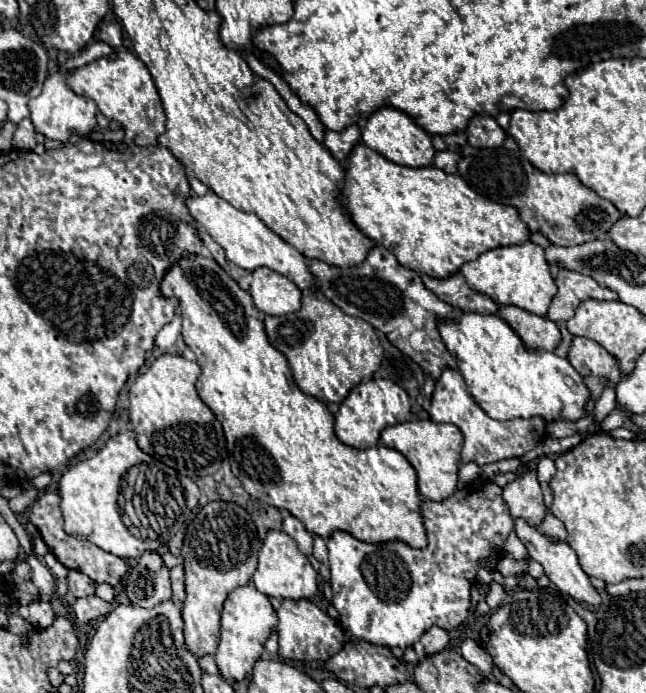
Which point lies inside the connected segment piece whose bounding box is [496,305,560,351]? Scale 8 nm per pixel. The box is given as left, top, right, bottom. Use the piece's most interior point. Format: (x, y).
(537, 333)

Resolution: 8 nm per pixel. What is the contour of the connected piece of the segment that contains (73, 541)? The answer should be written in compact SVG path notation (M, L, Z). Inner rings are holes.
M44 493L36 499L34 507L30 509L30 515L28 515L30 523L40 531L44 543L48 545L48 549L56 555L56 559L66 567L66 569L76 569L84 575L88 575L96 585L100 583L108 583L112 587L116 587L120 583L120 579L126 575L126 561L120 559L120 557L114 557L102 549L98 549L96 545L88 543L86 539L76 539L76 537L70 537L64 529L62 529L62 507L60 507L60 495L58 493Z

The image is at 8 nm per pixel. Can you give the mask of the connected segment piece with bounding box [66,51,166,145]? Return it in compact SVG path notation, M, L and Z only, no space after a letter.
M114 51L110 57L100 57L92 63L86 63L78 69L72 69L66 79L68 87L82 97L90 97L102 115L108 119L118 121L126 137L124 141L130 145L156 145L156 137L164 131L164 111L154 87L154 81L150 79L150 73L146 71L144 63L128 53L128 51Z

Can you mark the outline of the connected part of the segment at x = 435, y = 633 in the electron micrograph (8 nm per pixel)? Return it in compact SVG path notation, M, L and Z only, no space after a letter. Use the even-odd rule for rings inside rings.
M430 627L430 629L422 635L422 639L420 639L418 643L414 643L414 651L416 651L416 655L418 655L420 659L424 659L424 657L428 657L428 655L434 655L434 653L446 649L448 641L450 641L450 637L448 637L446 631L442 631L440 627Z

